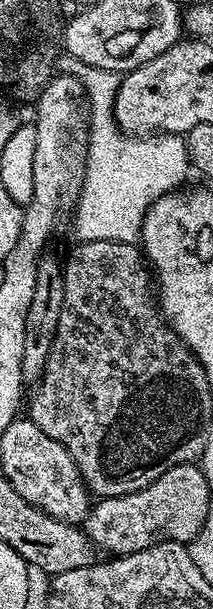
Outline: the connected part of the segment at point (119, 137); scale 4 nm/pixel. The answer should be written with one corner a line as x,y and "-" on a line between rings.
66,52
58,53
54,69
58,75
75,77
80,82
87,101
88,152
85,159
84,182
73,218
77,238
80,241
136,243
140,239
142,224
151,205
188,181
187,174
191,172
188,141
180,133
160,132
136,136
122,132
114,118
114,100
121,85
120,73
89,66

